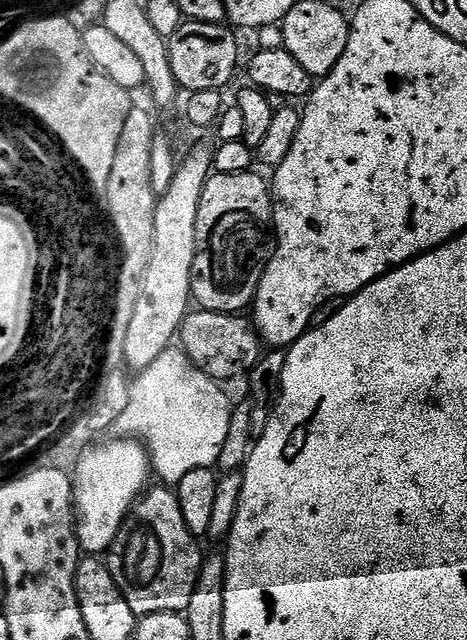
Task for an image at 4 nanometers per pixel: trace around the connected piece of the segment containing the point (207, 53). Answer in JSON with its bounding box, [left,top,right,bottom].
[167,21,237,91]

